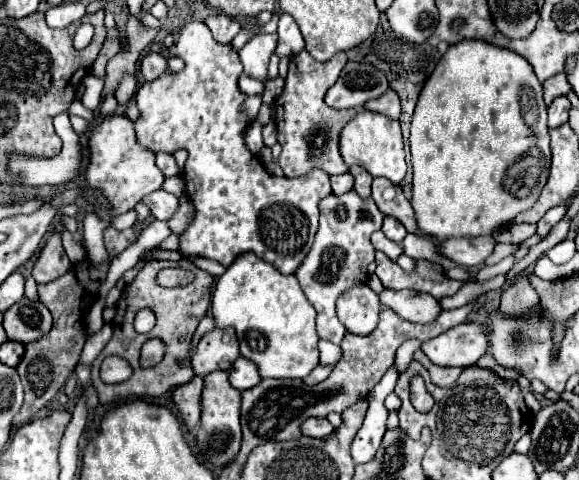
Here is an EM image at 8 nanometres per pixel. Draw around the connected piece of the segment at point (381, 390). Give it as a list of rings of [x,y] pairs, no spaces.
[[[391,367],[383,375],[383,379],[373,387],[373,391],[367,395],[369,409],[367,409],[365,421],[363,421],[357,437],[353,439],[353,445],[351,445],[351,455],[353,455],[355,463],[371,461],[381,445],[381,439],[387,431],[387,415],[389,415],[389,411],[385,407],[385,397],[393,391],[397,377],[399,377],[397,371]]]

